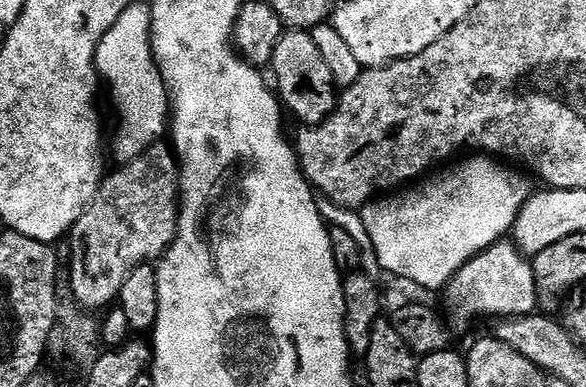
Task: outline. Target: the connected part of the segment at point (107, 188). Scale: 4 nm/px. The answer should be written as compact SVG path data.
M139 158L118 166L118 171L110 170L101 180L97 196L81 212L79 221L67 236L69 243L69 291L78 308L89 313L97 313L100 307L108 308L109 302L116 300L123 289L123 281L136 267L149 261L160 260L165 251L173 244L176 234L179 191L172 179L161 167L152 167Z

